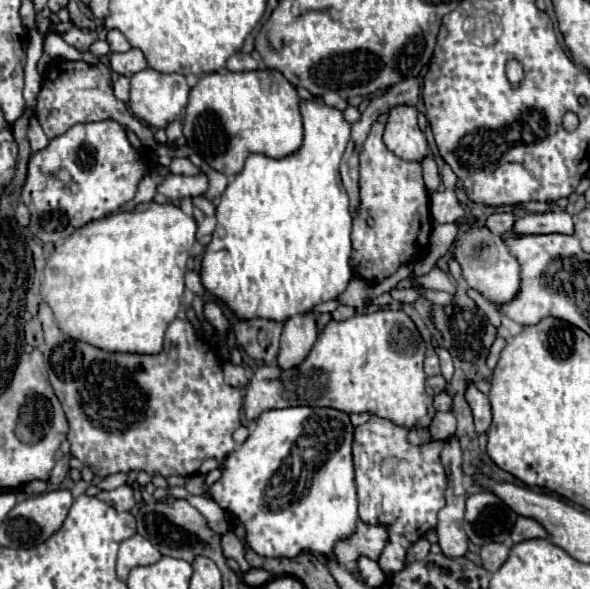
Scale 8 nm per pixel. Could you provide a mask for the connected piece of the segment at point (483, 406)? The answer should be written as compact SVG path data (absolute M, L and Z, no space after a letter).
M469 384L465 390L465 398L467 404L471 406L473 418L475 418L475 430L477 432L487 432L491 426L491 406L489 406L489 398L477 390L475 384Z

